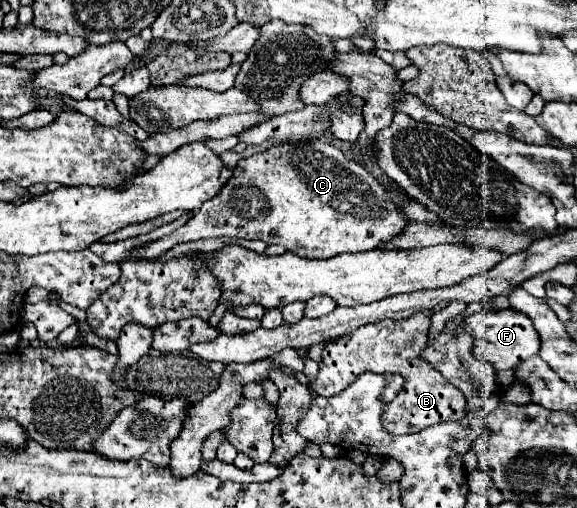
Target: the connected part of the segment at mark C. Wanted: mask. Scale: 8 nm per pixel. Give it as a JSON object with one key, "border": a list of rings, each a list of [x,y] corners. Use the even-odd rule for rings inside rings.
{"border":[[[303,141],[303,143],[293,143],[293,145],[275,145],[263,153],[255,153],[247,159],[241,159],[237,163],[237,167],[233,169],[233,177],[229,177],[229,181],[225,183],[225,189],[221,189],[221,193],[217,193],[217,197],[213,197],[213,201],[205,201],[201,205],[201,209],[195,213],[195,217],[179,227],[177,231],[173,231],[171,235],[163,237],[163,239],[157,239],[157,241],[151,241],[149,245],[141,247],[141,249],[135,249],[129,253],[127,259],[155,259],[159,257],[161,253],[169,251],[173,245],[181,243],[181,241],[195,241],[195,239],[205,239],[205,237],[239,237],[239,239],[259,239],[259,241],[265,241],[267,245],[283,245],[287,247],[287,251],[299,255],[299,257],[307,257],[307,259],[329,259],[333,255],[341,255],[341,253],[357,253],[357,251],[371,251],[375,249],[381,241],[389,241],[391,237],[395,237],[397,233],[401,233],[401,229],[407,225],[407,219],[395,209],[395,205],[391,203],[391,199],[385,195],[385,189],[381,187],[381,183],[363,167],[359,165],[357,161],[345,157],[335,145],[331,143],[323,143],[323,141]]]}

